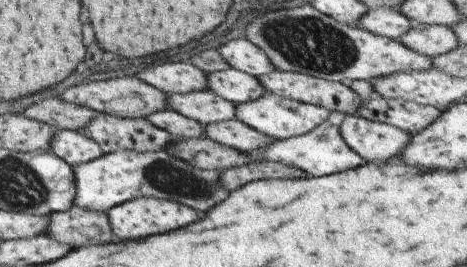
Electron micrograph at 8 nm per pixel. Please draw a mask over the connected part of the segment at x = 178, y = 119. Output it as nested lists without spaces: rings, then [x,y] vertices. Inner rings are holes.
[[[173,109],[155,112],[147,119],[157,127],[167,130],[175,138],[207,137],[206,127],[202,123],[185,117]]]

